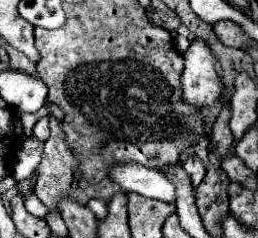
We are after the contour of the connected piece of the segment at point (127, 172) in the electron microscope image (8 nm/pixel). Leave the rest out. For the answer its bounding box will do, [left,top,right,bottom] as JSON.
[109,165,175,203]

